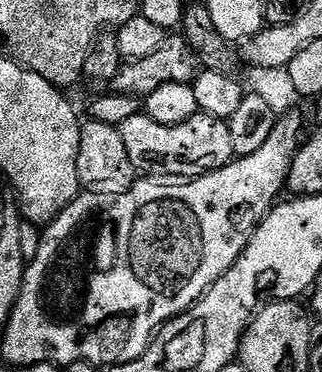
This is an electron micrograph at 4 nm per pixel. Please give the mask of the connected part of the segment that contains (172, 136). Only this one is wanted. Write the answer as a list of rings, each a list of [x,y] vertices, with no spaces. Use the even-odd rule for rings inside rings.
[[[199,112],[197,117],[188,123],[176,127],[164,127],[145,115],[139,115],[128,119],[120,126],[124,148],[128,150],[128,159],[132,159],[132,167],[135,174],[146,177],[178,177],[174,179],[197,179],[206,177],[209,173],[219,173],[225,165],[235,160],[234,148],[232,147],[232,131],[229,124],[218,121],[215,117]]]

